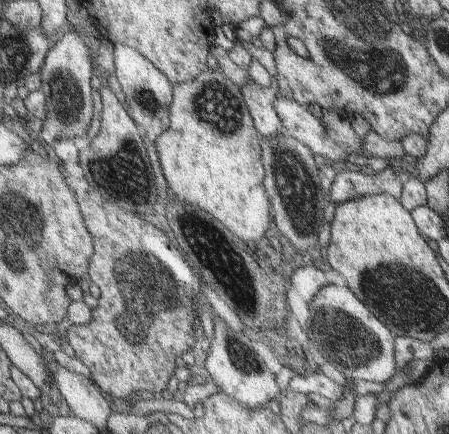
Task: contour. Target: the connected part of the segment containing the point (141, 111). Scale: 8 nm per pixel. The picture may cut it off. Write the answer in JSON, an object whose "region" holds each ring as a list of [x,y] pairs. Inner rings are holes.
{"region":[[[117,44],[114,47],[114,54],[115,73],[125,95],[128,115],[138,127],[142,127],[146,139],[154,143],[164,130],[169,129],[169,106],[173,99],[172,83],[151,60],[147,60],[131,47]]]}

